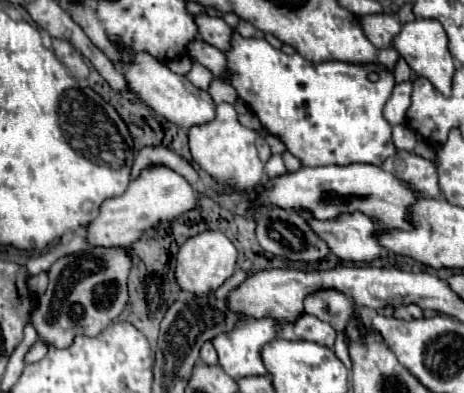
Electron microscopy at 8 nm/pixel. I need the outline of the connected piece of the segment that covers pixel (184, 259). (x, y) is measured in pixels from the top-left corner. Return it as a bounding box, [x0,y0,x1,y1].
[175,230,237,294]

